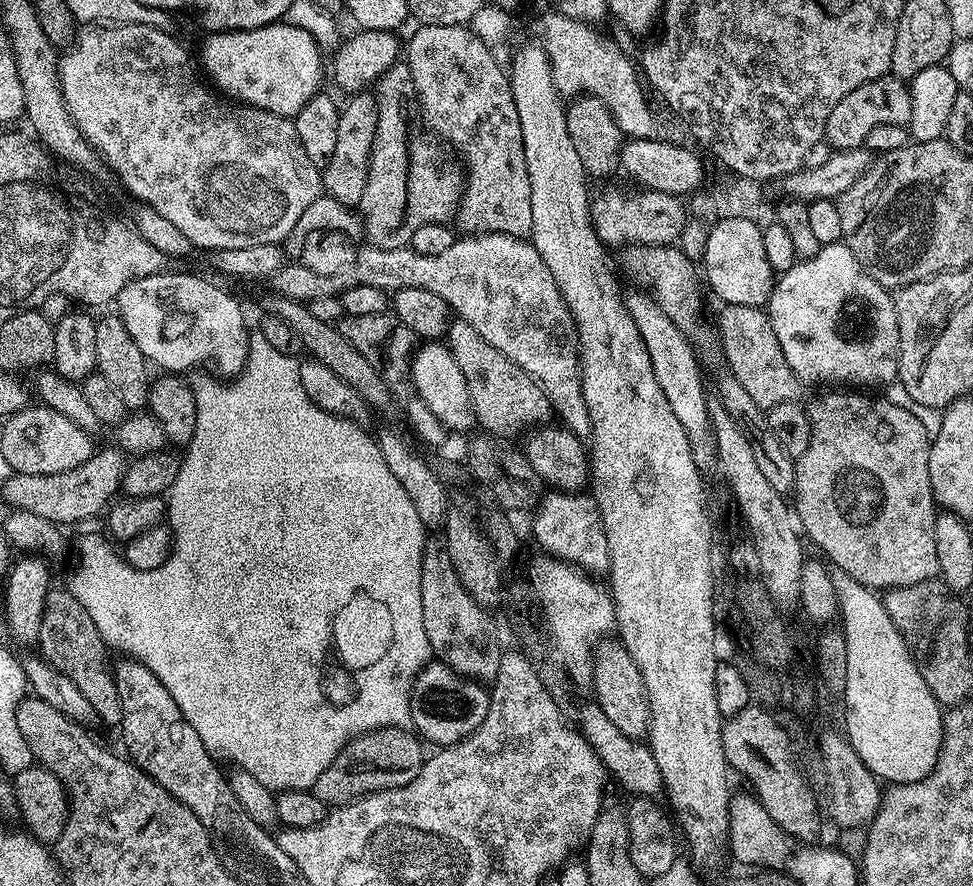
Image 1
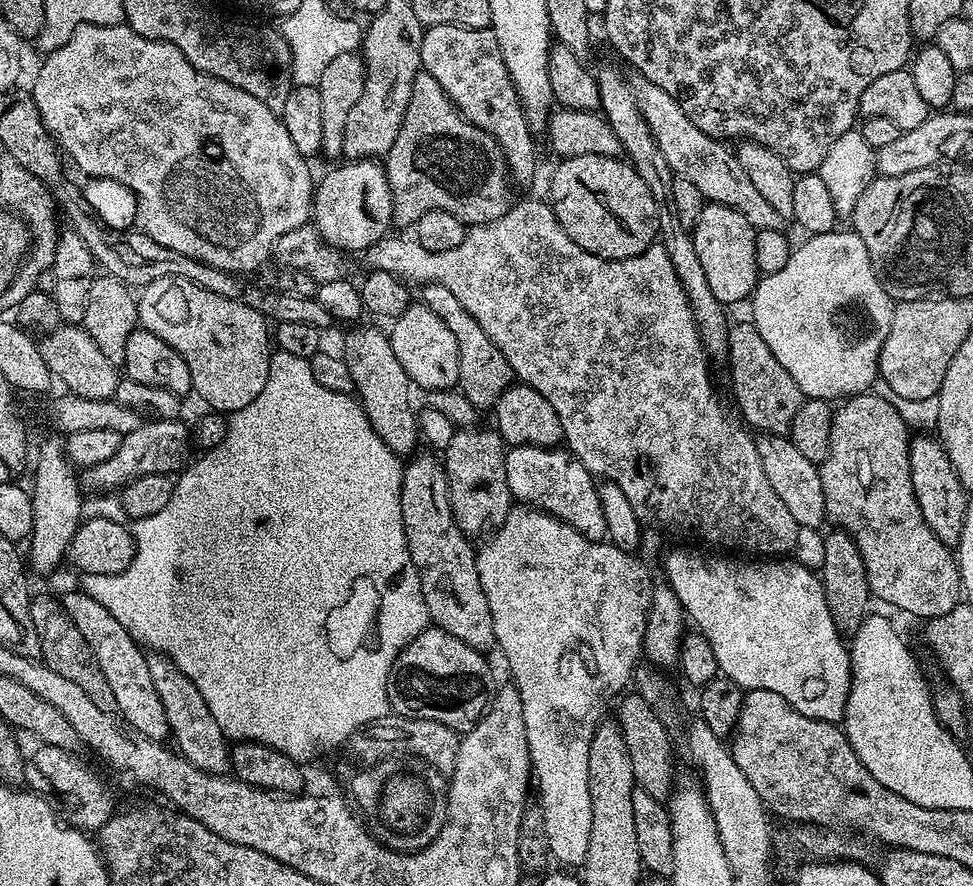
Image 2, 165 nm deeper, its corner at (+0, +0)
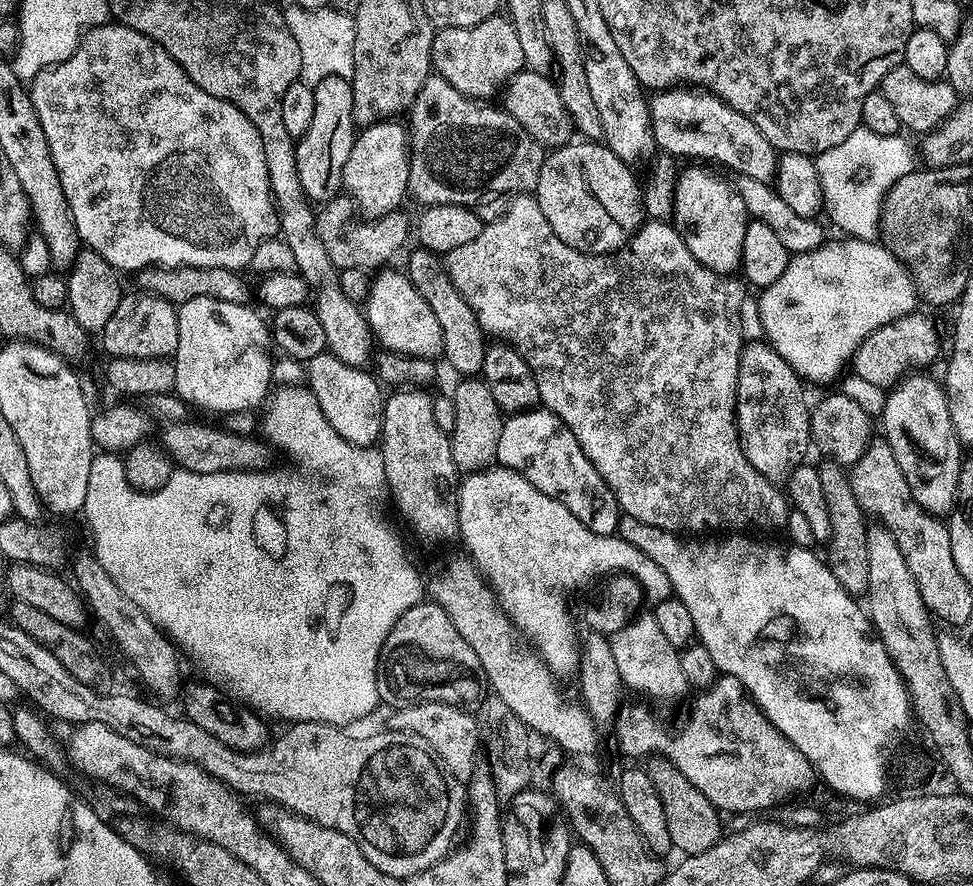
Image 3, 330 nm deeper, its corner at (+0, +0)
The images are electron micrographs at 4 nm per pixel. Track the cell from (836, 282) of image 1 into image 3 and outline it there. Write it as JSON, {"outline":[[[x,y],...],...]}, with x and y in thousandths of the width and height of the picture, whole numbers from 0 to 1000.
{"outline":[[[863,269],[867,271],[857,271],[845,275],[836,284],[820,284],[811,292],[808,305],[804,309],[804,314],[800,318],[795,318],[787,326],[780,331],[779,337],[781,343],[780,367],[785,368],[785,375],[789,378],[788,385],[792,392],[804,403],[808,404],[810,412],[821,422],[827,430],[841,429],[847,431],[855,429],[864,423],[873,414],[874,407],[880,401],[882,391],[886,391],[886,386],[894,377],[898,377],[898,372],[902,372],[906,368],[911,368],[915,363],[919,363],[928,357],[934,357],[942,351],[943,331],[941,328],[941,319],[937,316],[936,308],[930,302],[928,296],[923,292],[916,282],[908,274],[897,273],[894,271],[881,271],[879,269]]]}

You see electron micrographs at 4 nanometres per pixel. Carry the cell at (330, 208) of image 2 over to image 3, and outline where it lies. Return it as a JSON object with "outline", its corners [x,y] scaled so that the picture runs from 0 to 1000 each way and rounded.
{"outline":[[[404,133],[402,135],[390,135],[387,140],[380,140],[369,146],[366,159],[364,160],[364,165],[360,169],[360,178],[356,178],[356,187],[354,188],[354,212],[360,218],[363,226],[365,226],[371,236],[379,245],[385,246],[387,244],[396,244],[397,242],[401,242],[402,239],[408,238],[412,234],[411,230],[415,226],[415,221],[418,222],[420,220],[419,214],[419,202],[421,201],[421,149],[418,143],[415,144],[410,140],[410,134]]]}

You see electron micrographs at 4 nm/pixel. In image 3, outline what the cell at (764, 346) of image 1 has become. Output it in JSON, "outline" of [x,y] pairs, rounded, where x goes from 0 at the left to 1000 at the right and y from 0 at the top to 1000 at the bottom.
{"outline":[[[773,386],[766,387],[763,400],[761,401],[761,413],[758,415],[758,436],[756,437],[756,484],[761,491],[761,502],[767,512],[767,517],[771,521],[771,526],[775,526],[775,530],[779,530],[779,535],[783,535],[788,540],[792,546],[799,549],[805,547],[807,543],[814,537],[818,528],[827,523],[830,510],[830,501],[832,506],[832,498],[835,497],[835,467],[832,464],[832,455],[826,448],[827,430],[814,416],[808,409],[808,404],[804,404],[792,392],[790,387],[783,386],[783,388],[773,388]]]}

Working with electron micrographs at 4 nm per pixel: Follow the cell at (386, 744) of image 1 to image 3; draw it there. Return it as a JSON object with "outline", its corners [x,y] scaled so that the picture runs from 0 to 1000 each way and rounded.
{"outline":[[[454,792],[427,795],[404,802],[401,822],[405,826],[420,826],[430,833],[438,833],[438,837],[442,837],[442,842],[448,844],[450,856],[454,856],[458,869],[467,874],[467,878],[481,883],[489,871],[489,861],[495,858],[495,822],[490,809],[481,804],[484,802]]]}

